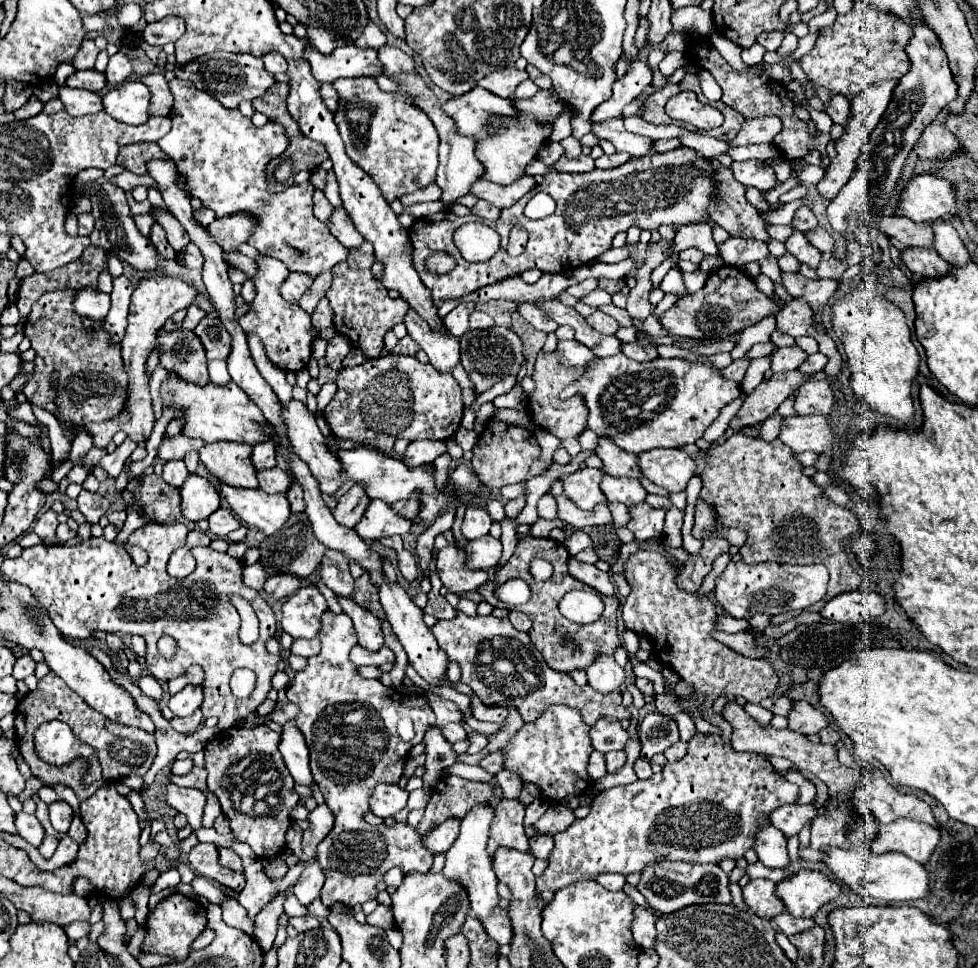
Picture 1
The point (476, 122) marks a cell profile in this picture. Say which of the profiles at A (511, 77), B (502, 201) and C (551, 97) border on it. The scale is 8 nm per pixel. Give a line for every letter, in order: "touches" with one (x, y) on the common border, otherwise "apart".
A: touches (493, 92)
B: touches (499, 183)
C: touches (528, 115)

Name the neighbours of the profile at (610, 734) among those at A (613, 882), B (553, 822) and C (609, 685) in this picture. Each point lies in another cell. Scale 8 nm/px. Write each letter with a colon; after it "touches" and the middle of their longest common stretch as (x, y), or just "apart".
A: apart
B: apart
C: apart

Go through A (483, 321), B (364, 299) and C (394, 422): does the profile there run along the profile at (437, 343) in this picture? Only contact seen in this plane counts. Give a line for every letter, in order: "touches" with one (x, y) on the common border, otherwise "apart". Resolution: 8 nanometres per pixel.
A: apart
B: touches (405, 314)
C: touches (437, 369)

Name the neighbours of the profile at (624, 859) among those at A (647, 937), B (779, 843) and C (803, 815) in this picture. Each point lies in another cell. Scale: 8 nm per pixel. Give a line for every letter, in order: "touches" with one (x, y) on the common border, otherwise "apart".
A: apart
B: touches (756, 833)
C: touches (777, 807)

